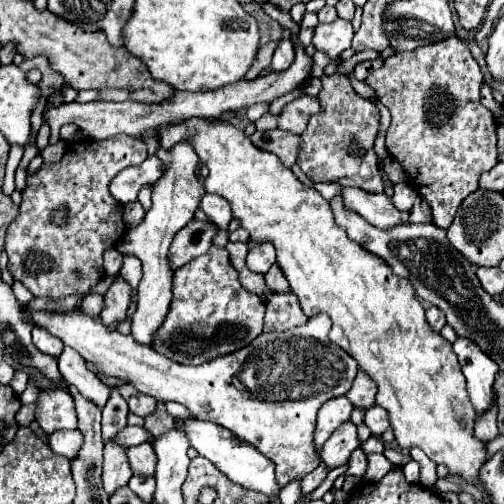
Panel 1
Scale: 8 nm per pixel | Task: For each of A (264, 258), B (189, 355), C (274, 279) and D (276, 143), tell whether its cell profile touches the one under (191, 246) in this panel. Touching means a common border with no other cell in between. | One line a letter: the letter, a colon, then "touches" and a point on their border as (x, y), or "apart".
A: apart
B: touches (193, 258)
C: apart
D: apart

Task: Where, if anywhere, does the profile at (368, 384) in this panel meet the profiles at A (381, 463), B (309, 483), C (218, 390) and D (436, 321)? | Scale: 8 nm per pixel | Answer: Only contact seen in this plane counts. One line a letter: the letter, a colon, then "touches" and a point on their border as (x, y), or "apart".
A: apart
B: apart
C: touches (352, 383)
D: apart

